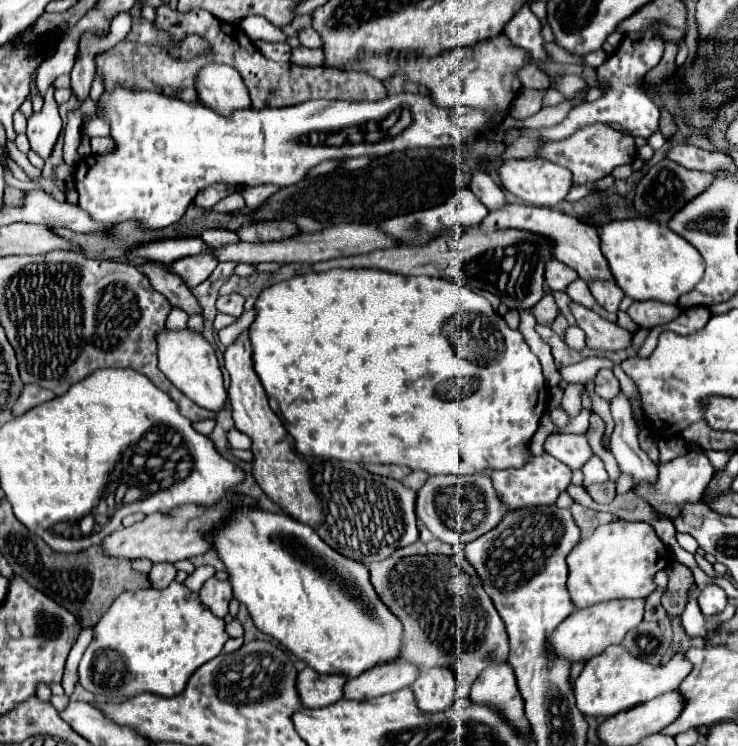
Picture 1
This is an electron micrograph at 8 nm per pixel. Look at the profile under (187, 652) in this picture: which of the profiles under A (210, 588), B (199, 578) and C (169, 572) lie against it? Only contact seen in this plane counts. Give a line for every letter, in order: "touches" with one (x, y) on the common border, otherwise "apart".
A: touches (208, 607)
B: touches (189, 589)
C: touches (163, 587)

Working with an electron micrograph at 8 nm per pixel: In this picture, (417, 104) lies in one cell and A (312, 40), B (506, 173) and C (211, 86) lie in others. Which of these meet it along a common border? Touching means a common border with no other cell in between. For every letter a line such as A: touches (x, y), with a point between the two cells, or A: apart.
A: apart
B: apart
C: touches (221, 113)

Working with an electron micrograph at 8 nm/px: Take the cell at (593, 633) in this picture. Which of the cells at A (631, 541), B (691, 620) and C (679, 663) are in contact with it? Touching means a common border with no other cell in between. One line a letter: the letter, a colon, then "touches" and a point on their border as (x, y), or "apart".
A: touches (609, 599)
B: apart
C: touches (603, 651)

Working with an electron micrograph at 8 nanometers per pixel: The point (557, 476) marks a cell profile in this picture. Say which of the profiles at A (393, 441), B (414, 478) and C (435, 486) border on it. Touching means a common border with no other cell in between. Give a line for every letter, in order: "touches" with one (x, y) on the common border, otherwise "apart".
A: touches (511, 467)
B: apart
C: touches (496, 493)

